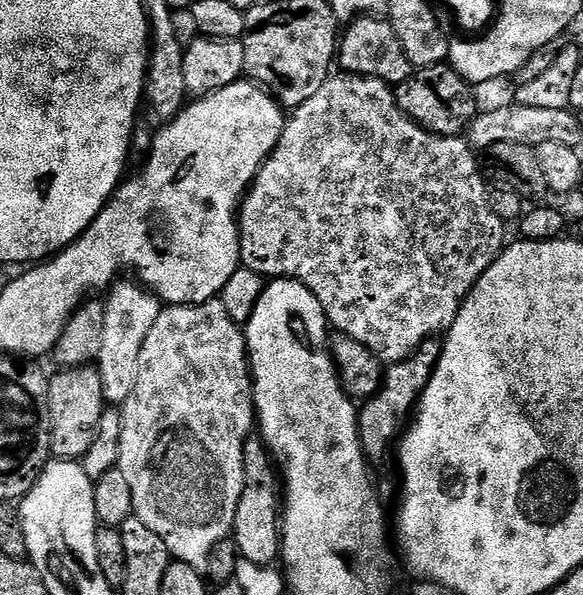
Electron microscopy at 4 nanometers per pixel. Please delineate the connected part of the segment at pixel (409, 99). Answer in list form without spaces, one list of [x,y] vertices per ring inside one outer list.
[[[451,64],[431,65],[425,69],[416,69],[402,84],[395,86],[396,102],[402,112],[410,120],[416,121],[423,129],[429,133],[437,133],[439,137],[458,137],[461,136],[471,125],[472,120],[478,116],[476,109],[476,93],[471,84],[465,81],[462,74],[456,72]]]

